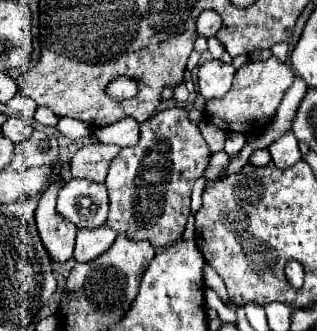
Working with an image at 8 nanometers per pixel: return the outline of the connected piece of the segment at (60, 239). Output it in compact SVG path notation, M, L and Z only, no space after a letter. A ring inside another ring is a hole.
M61 181L59 185L49 185L35 211L39 237L47 247L51 261L57 261L57 263L65 263L73 257L73 245L75 245L75 233L77 233L77 227L71 227L67 219L59 219L59 215L55 215L55 199L63 183L65 181Z

